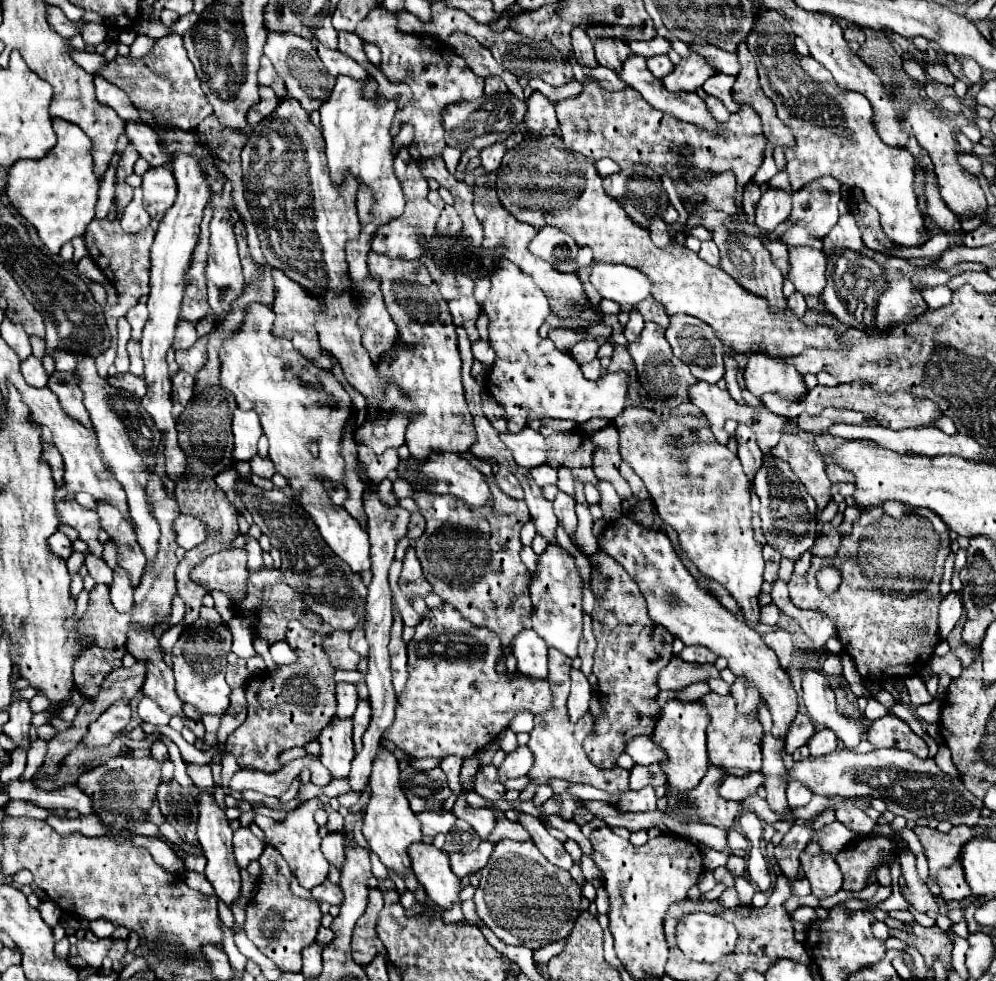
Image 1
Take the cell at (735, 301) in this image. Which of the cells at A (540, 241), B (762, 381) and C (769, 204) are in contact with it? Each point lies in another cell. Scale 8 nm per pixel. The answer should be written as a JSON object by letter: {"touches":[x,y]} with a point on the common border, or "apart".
{"A":{"touches":[562,230]},"B":{"touches":[766,353]},"C":"apart"}

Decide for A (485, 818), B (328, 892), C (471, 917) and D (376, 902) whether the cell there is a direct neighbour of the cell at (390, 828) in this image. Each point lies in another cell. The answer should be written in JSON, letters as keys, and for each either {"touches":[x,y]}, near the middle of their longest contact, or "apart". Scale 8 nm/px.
{"A":"apart","B":"apart","C":"apart","D":"apart"}

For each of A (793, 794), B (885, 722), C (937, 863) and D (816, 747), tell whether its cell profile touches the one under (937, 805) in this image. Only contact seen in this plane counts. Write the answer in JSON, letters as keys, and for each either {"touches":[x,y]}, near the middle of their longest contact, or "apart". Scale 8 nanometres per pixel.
{"A":{"touches":[802,782]},"B":{"touches":[902,749]},"C":{"touches":[965,825]},"D":{"touches":[824,753]}}

